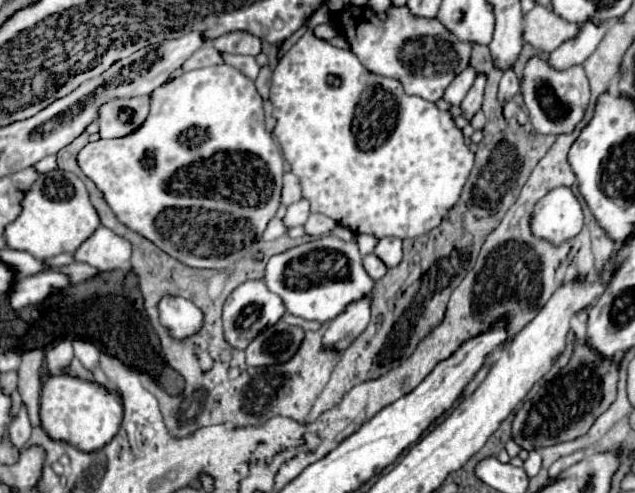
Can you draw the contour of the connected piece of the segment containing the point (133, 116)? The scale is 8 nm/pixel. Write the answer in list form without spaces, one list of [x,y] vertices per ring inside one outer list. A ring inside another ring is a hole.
[[[139,96],[133,100],[115,100],[101,108],[101,138],[123,138],[133,134],[149,114],[151,96]]]

